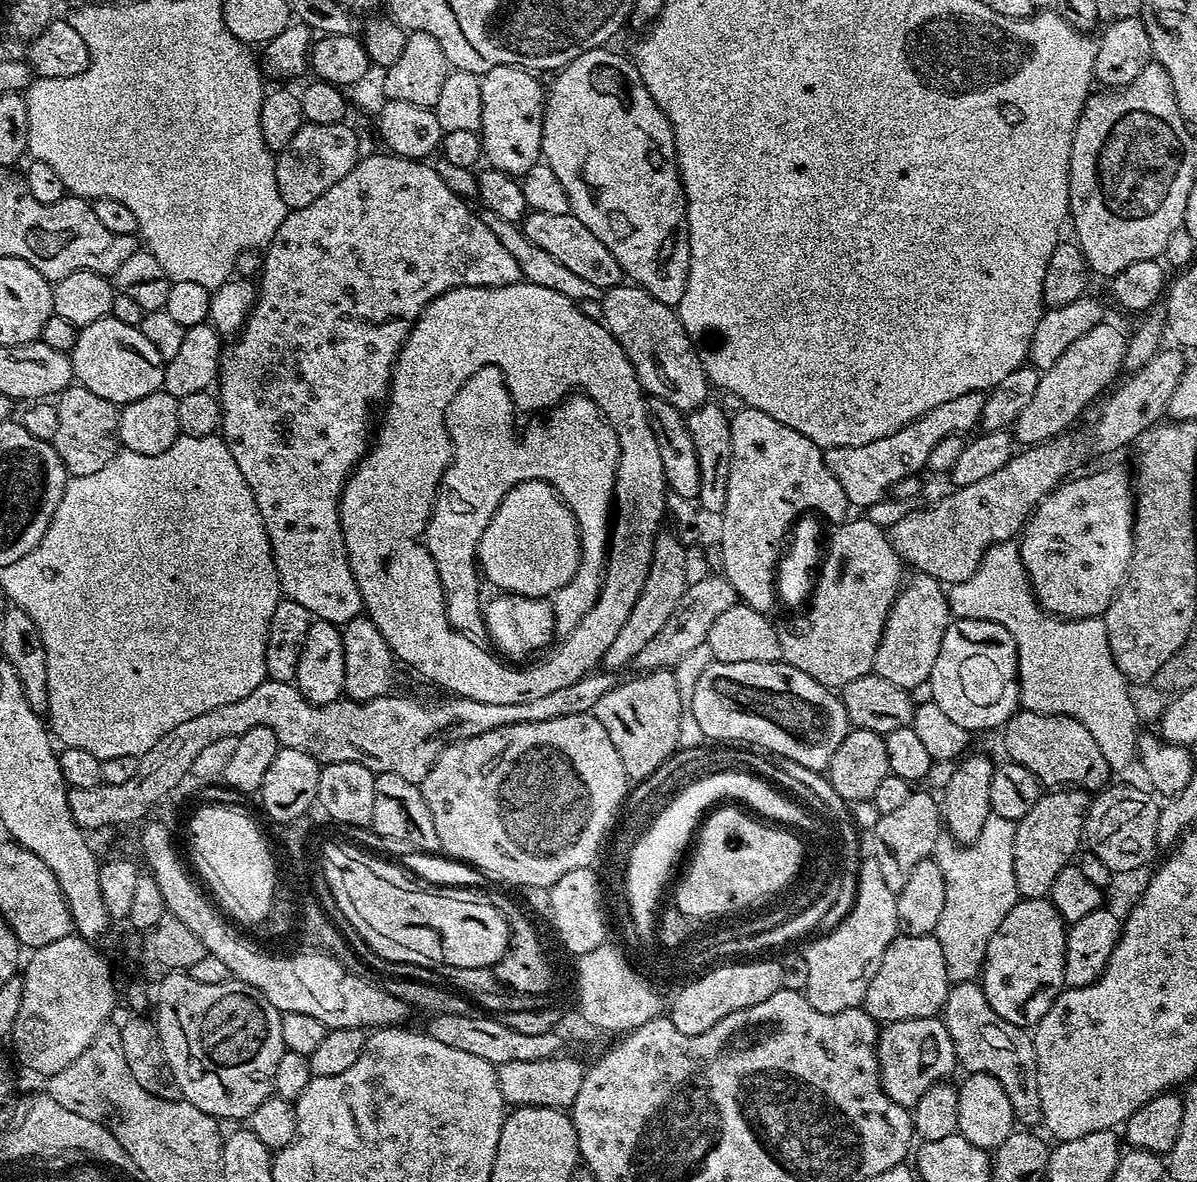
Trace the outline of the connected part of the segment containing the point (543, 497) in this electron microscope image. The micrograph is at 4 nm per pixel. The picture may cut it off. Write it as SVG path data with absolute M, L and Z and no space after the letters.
M544 480L518 482L502 498L498 510L494 510L494 518L490 518L478 542L476 559L483 579L487 583L489 580L501 593L543 598L555 597L556 591L566 586L570 578L574 578L580 561L580 531L572 509L564 505L558 493Z

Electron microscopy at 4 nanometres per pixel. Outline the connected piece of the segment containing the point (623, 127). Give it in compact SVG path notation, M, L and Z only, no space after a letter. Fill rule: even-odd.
M605 46L595 48L578 58L571 60L564 68L555 73L556 81L553 82L552 88L547 93L544 101L544 121L542 122L542 146L540 154L543 163L554 170L554 175L558 177L558 182L562 182L562 190L566 190L566 198L570 198L570 212L614 254L618 266L623 270L625 277L636 287L649 292L654 298L665 302L679 302L682 294L686 290L688 281L688 271L690 270L690 242L688 241L688 207L684 197L684 187L680 181L680 171L676 165L676 147L674 146L674 130L662 114L662 110L650 98L650 90L642 82L638 74L635 63L624 56L619 56L616 52L611 52L611 47Z

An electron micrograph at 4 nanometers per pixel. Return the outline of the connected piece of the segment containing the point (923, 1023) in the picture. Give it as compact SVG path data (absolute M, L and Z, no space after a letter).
M906 1018L893 1024L883 1025L876 1037L876 1057L880 1063L880 1085L884 1093L898 1106L909 1110L930 1090L930 1086L947 1081L952 1071L957 1071L954 1042L950 1042L950 1030L943 1019Z

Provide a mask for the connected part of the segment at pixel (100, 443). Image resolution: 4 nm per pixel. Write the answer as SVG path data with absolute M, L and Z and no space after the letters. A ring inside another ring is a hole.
M73 383L60 393L55 406L58 410L58 431L50 443L58 458L62 458L69 477L95 474L97 470L102 470L102 466L106 466L106 462L110 462L121 447L118 405L106 402L106 398L98 398L98 394L86 390L81 384Z

